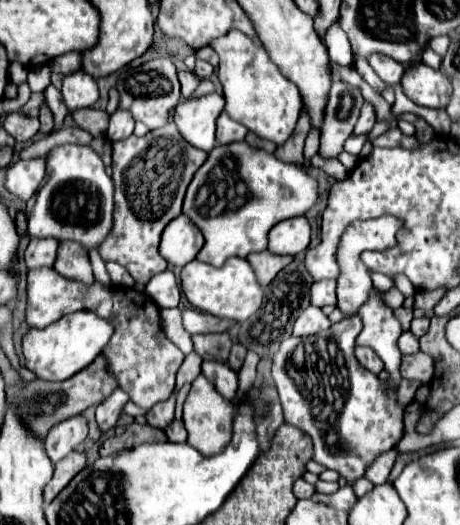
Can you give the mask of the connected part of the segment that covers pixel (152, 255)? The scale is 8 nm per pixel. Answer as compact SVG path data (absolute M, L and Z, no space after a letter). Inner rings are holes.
M175 123L169 125L169 133L165 135L165 129L155 131L155 141L151 137L127 137L113 143L113 183L115 183L115 209L113 209L113 227L107 235L107 241L103 241L103 247L99 247L99 253L103 261L115 261L123 265L129 275L137 283L147 283L153 275L167 269L167 261L159 255L159 237L167 223L181 215L181 203L185 197L185 189L191 183L191 177L195 175L195 169L207 161L207 151L195 149L193 145L187 145L183 141L181 133L177 131Z

